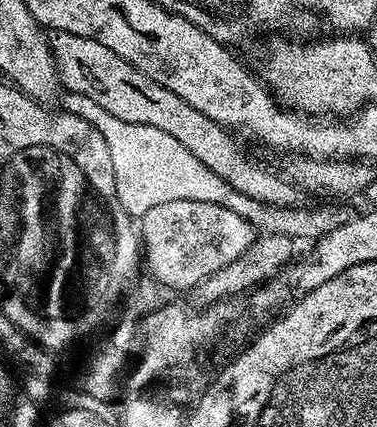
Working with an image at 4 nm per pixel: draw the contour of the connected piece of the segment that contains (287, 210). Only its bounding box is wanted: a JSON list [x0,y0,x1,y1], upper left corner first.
[62,94,358,241]

